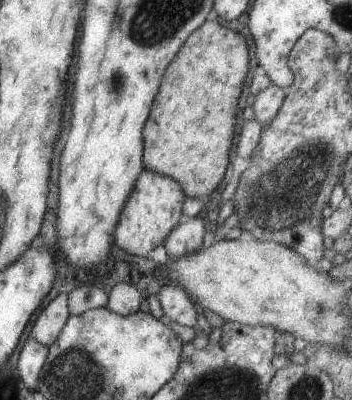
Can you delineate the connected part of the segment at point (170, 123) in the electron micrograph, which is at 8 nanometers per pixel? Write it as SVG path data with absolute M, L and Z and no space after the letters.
M218 19L206 21L201 24L186 40L183 42L177 55L172 62L165 68L162 75L158 92L155 94L153 105L151 106L147 121L143 126L142 131L142 164L146 170L152 171L156 174L161 174L175 180L185 197L193 199L205 200L207 196L211 195L218 185L223 181L227 166L229 165L229 148L233 144L233 132L235 132L235 114L237 114L237 98L241 94L241 88L244 88L247 83L247 74L249 71L249 56L248 47L245 43L245 38L239 36L237 32L233 32L231 28L225 26L225 22Z

